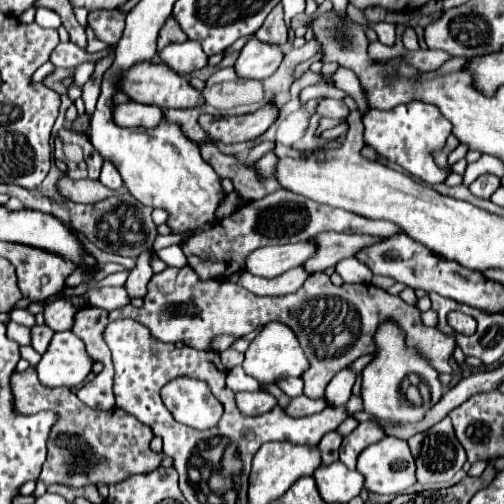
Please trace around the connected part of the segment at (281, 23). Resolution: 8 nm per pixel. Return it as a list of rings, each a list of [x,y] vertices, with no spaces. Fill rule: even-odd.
[[[275,6],[275,10],[267,16],[265,24],[261,26],[261,30],[255,36],[259,40],[275,38],[277,42],[281,42],[281,48],[287,44],[287,26],[285,26],[285,18],[283,18],[283,8],[281,6]]]

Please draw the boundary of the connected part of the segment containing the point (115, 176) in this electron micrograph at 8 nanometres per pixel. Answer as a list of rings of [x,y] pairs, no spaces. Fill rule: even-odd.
[[[105,162],[103,164],[103,170],[101,170],[101,184],[105,184],[107,188],[111,190],[119,190],[123,188],[123,180],[121,180],[121,174],[111,166],[111,162]]]

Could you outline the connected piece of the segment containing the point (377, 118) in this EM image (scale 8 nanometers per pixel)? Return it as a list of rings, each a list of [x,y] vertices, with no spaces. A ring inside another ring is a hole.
[[[409,102],[389,112],[369,110],[363,118],[363,124],[365,144],[385,156],[389,162],[401,164],[409,174],[425,180],[427,184],[445,182],[445,178],[449,176],[449,170],[439,168],[431,156],[431,152],[439,150],[445,144],[447,134],[451,134],[451,122],[447,122],[447,118],[439,114],[437,106],[425,102]]]

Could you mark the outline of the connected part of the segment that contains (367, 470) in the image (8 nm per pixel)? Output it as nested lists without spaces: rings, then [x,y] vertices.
[[[383,438],[377,444],[367,446],[357,460],[357,470],[365,476],[365,488],[375,494],[399,494],[417,482],[415,478],[415,458],[405,440]]]

